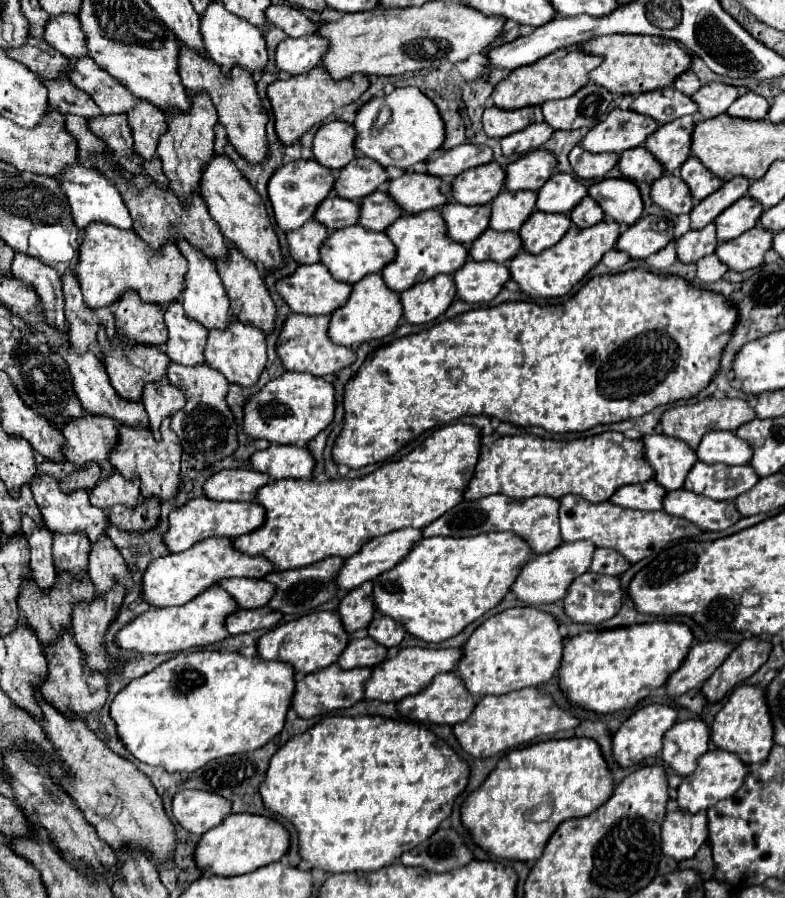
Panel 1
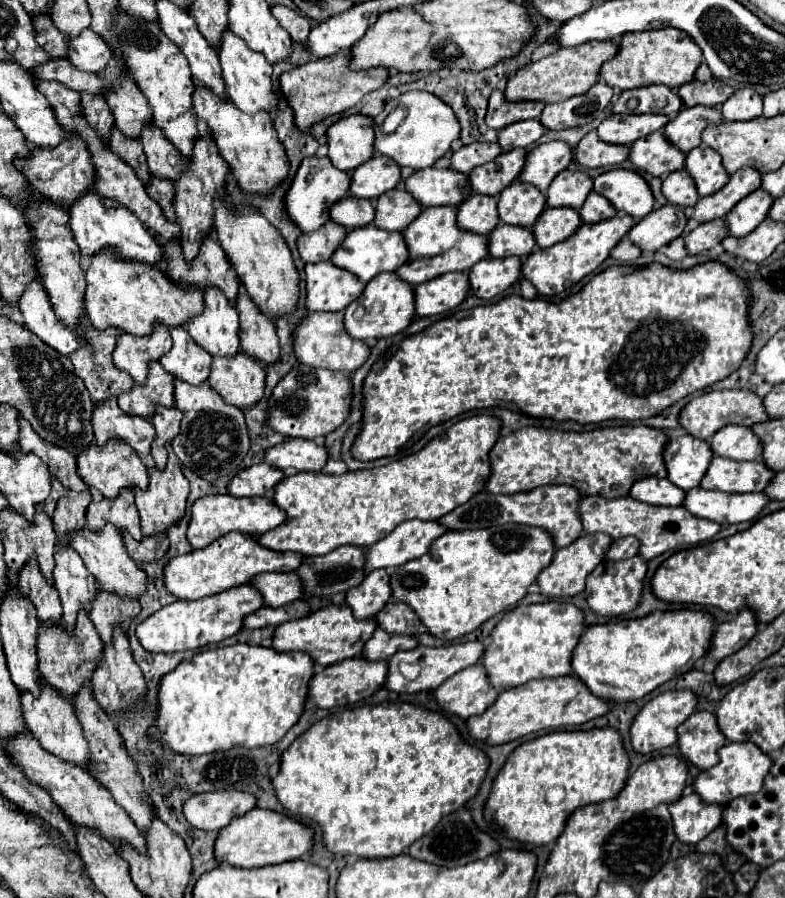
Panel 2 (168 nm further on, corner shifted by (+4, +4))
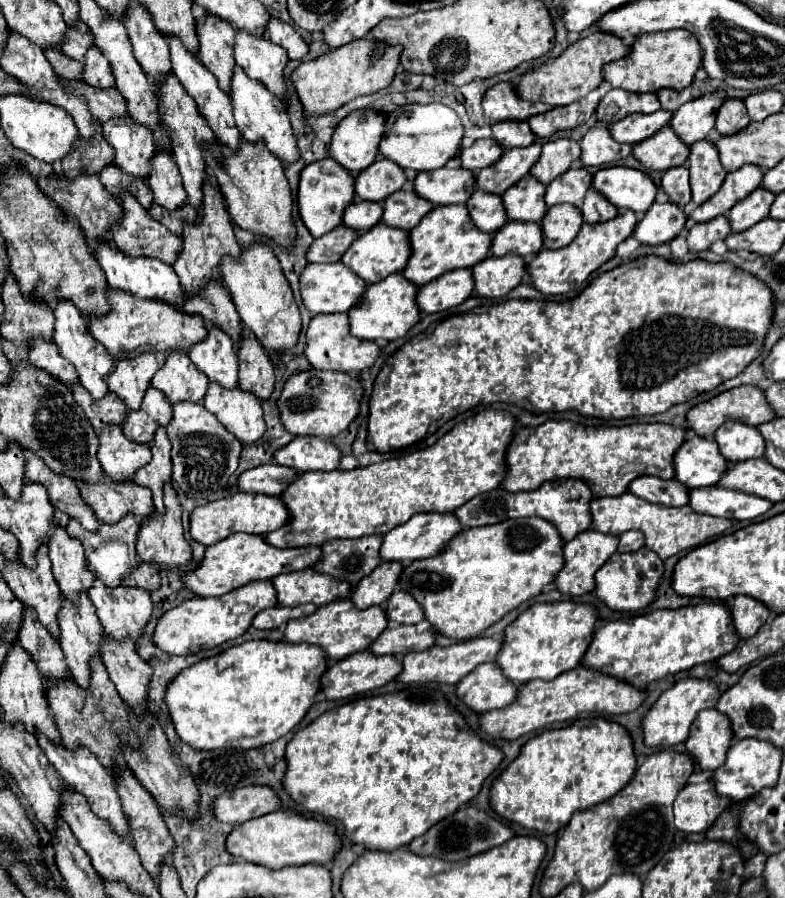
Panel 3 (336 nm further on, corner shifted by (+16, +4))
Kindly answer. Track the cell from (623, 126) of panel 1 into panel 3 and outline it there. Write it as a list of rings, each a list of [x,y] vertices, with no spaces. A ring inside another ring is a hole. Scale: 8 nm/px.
[[[658,110],[648,116],[626,116],[620,124],[612,124],[610,132],[612,138],[626,144],[638,144],[650,136],[654,136],[660,128],[668,126],[672,120],[672,112]]]

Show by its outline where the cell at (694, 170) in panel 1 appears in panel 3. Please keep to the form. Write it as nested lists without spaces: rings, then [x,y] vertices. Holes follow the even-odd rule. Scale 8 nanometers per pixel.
[[[708,140],[692,144],[688,166],[690,166],[692,200],[696,204],[702,204],[720,190],[726,178],[726,170],[720,164],[718,148]]]

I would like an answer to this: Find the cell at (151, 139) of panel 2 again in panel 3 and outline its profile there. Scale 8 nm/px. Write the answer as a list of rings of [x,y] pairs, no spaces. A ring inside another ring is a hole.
[[[156,152],[152,158],[152,176],[148,178],[148,186],[154,192],[154,202],[166,210],[176,210],[186,202],[180,172],[168,152]]]

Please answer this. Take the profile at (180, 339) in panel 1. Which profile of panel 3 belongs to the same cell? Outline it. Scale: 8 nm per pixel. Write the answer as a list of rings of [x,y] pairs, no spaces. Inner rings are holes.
[[[168,352],[164,368],[152,378],[152,388],[164,392],[170,404],[202,402],[208,390],[208,380],[196,372],[188,354]]]

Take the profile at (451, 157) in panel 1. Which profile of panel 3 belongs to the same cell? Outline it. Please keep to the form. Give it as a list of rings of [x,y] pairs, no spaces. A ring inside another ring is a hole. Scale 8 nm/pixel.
[[[492,138],[476,140],[470,148],[462,148],[460,150],[462,168],[468,168],[472,172],[480,172],[482,168],[492,166],[494,162],[500,160],[500,156],[502,156],[502,148]]]

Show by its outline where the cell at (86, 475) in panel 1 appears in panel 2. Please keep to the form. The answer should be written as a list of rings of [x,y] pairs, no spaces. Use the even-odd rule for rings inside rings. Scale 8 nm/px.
[[[68,492],[66,496],[62,496],[56,504],[54,510],[54,530],[58,534],[70,532],[70,530],[78,530],[82,526],[86,526],[86,508],[92,500],[92,494],[86,492]]]

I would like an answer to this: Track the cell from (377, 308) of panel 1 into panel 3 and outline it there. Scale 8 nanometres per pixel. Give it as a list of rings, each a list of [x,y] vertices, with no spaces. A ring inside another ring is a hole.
[[[392,274],[382,282],[372,284],[368,288],[368,304],[358,304],[348,312],[352,334],[362,340],[396,340],[402,338],[414,324],[420,322],[420,308],[416,304],[418,286],[408,282],[402,274]]]

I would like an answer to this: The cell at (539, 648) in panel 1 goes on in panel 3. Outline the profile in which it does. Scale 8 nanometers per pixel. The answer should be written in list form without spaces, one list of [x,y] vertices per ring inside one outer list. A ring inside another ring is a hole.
[[[572,600],[554,604],[534,604],[506,628],[504,648],[500,650],[496,662],[500,664],[504,676],[514,680],[514,684],[518,686],[536,678],[552,680],[580,664],[584,652],[592,642],[598,620],[600,616],[594,604]]]

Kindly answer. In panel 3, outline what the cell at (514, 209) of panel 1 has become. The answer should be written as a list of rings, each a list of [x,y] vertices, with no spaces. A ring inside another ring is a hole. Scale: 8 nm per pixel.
[[[530,174],[524,176],[524,180],[516,182],[502,194],[508,218],[520,222],[540,222],[548,210],[544,202],[544,192],[546,192],[544,184],[540,184]]]

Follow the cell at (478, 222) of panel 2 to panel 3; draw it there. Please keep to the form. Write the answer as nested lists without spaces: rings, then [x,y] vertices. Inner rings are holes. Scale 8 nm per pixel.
[[[476,190],[472,194],[472,198],[468,200],[468,210],[470,210],[470,216],[474,220],[474,224],[482,230],[482,232],[490,232],[494,234],[496,230],[500,230],[508,216],[506,216],[506,208],[504,208],[504,202],[498,194],[488,194],[488,192],[482,192],[482,190]]]

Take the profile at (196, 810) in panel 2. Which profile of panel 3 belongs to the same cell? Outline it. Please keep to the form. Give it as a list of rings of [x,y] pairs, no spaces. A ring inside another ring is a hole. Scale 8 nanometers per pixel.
[[[244,786],[232,792],[232,796],[222,796],[214,802],[216,818],[230,824],[244,824],[280,808],[282,800],[270,786]]]

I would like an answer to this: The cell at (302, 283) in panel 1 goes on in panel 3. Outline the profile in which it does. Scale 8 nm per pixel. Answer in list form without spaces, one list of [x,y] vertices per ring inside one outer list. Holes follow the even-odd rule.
[[[342,262],[336,264],[308,264],[300,276],[300,292],[306,308],[312,314],[334,314],[334,312],[348,312],[354,308],[360,298],[364,296],[368,284],[356,276],[348,266]]]

